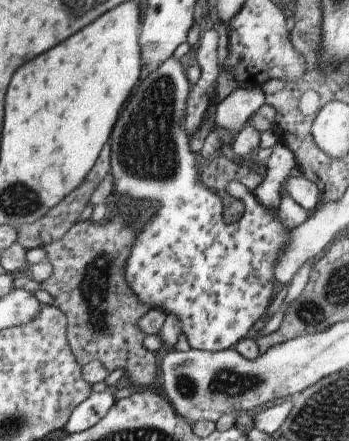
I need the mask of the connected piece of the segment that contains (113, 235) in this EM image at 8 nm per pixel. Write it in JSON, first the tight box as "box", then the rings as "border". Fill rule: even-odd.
{"box":[42,215,159,388],"border":[[[114,215],[106,223],[86,220],[76,222],[60,241],[53,241],[45,245],[47,258],[52,263],[52,275],[42,282],[42,289],[54,297],[54,305],[66,315],[68,329],[68,343],[78,365],[83,366],[91,361],[100,361],[110,373],[115,369],[124,369],[124,376],[132,381],[132,385],[141,388],[153,388],[156,376],[159,375],[156,367],[154,352],[146,349],[142,341],[146,337],[144,331],[138,329],[138,321],[151,310],[150,305],[138,301],[136,293],[130,289],[126,281],[126,261],[130,257],[132,245],[140,229],[135,230],[135,223],[127,223],[125,217]]]}

